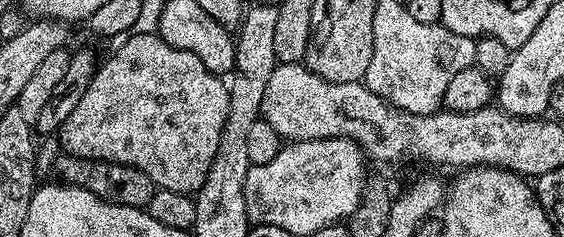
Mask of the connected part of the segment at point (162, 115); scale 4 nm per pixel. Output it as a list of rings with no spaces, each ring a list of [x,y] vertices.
[[[128,34],[124,42],[108,57],[91,79],[89,89],[77,109],[59,126],[57,140],[68,155],[98,159],[104,163],[120,163],[141,169],[160,191],[191,195],[205,185],[205,177],[217,157],[225,117],[229,113],[229,87],[213,74],[193,53],[173,49],[158,34]]]

